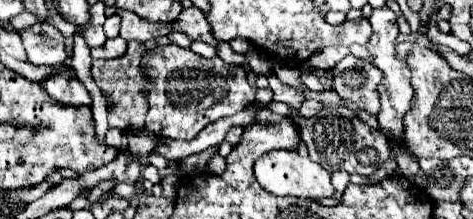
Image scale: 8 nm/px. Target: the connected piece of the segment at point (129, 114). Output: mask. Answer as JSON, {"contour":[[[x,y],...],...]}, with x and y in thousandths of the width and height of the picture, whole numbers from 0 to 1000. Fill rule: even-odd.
{"contour":[[[273,192],[268,247],[260,265],[243,265],[243,274],[197,274],[197,365],[205,374],[205,393],[214,402],[214,420],[222,429],[222,447],[230,457],[230,575],[235,584],[252,584],[260,603],[294,603],[302,594],[302,557],[307,557],[307,521],[311,521],[311,457],[307,429],[298,420],[302,402],[311,402],[319,374],[311,374],[311,356],[298,338],[298,256],[307,237],[307,210],[298,192]]]}

